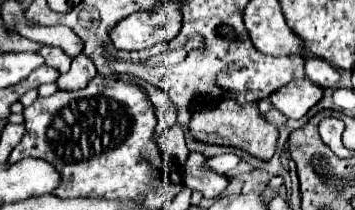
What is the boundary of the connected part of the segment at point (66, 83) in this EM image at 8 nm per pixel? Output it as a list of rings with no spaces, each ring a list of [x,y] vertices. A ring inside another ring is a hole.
[[[77,55],[71,63],[71,69],[67,73],[59,75],[56,84],[59,90],[85,89],[95,75],[97,75],[97,71],[95,71],[93,61],[85,55]]]

